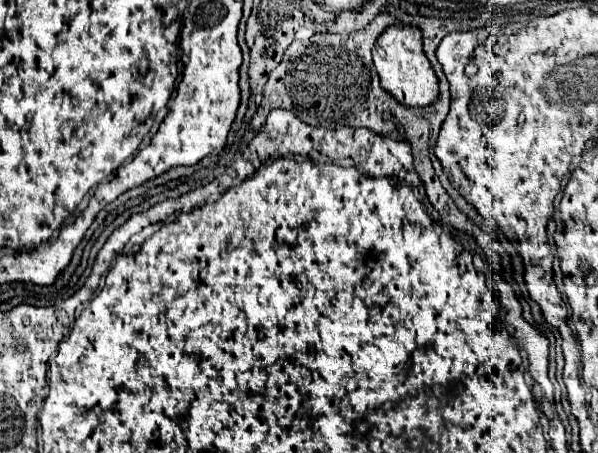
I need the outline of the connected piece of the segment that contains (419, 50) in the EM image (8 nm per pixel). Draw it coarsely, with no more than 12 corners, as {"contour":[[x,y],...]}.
{"contour":[[387,27],[373,47],[381,87],[401,103],[439,93],[419,27]]}

